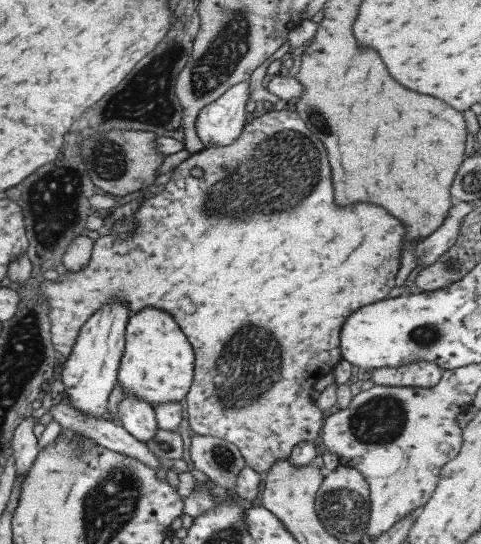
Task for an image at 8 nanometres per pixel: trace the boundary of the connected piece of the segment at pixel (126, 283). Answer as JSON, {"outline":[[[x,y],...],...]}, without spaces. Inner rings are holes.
{"outline":[[[271,110],[263,114],[261,118],[254,118],[251,124],[247,123],[235,143],[223,147],[204,148],[197,153],[192,153],[185,162],[173,170],[174,176],[165,184],[164,190],[160,193],[156,192],[154,196],[148,196],[143,203],[138,202],[131,208],[130,219],[134,220],[136,228],[129,233],[129,237],[109,235],[99,238],[94,242],[91,260],[87,266],[78,271],[67,271],[66,275],[61,275],[59,282],[43,281],[40,284],[40,294],[42,298],[46,298],[48,308],[50,308],[48,317],[51,321],[53,346],[65,357],[71,354],[84,322],[87,322],[87,319],[104,304],[111,301],[123,301],[128,305],[131,314],[147,307],[170,312],[192,344],[195,355],[193,383],[187,391],[185,400],[188,402],[189,426],[197,435],[211,435],[232,442],[242,454],[245,464],[260,474],[269,470],[275,461],[287,459],[298,442],[318,443],[320,441],[319,436],[321,436],[325,419],[323,411],[312,397],[315,383],[332,373],[337,363],[342,360],[339,330],[345,318],[351,312],[371,302],[385,300],[385,296],[393,290],[395,274],[401,264],[401,242],[405,236],[405,226],[401,224],[401,220],[391,218],[391,214],[383,210],[381,206],[365,204],[365,202],[351,204],[351,206],[337,206],[333,202],[333,184],[331,184],[331,168],[327,162],[327,150],[315,136],[309,136],[305,140],[305,130],[307,130],[305,126],[305,122],[301,120],[297,112]],[[273,150],[278,150],[276,155],[269,156],[269,152]],[[194,168],[200,168],[204,172],[202,178],[191,176],[190,172]]]}

